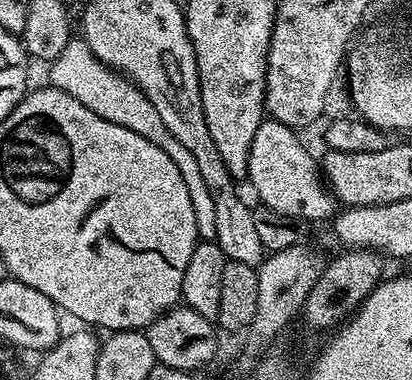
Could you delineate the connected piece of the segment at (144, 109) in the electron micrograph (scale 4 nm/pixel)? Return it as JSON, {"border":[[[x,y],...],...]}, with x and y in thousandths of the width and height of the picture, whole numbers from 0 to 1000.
{"border":[[[172,97],[160,124],[119,166],[121,205],[119,224],[133,226],[138,237],[165,242],[165,253],[184,253],[204,284],[223,284],[233,305],[262,316],[272,326],[291,326],[291,337],[311,337],[330,347],[330,358],[350,358],[369,379],[379,379],[437,442],[437,463],[447,484],[456,489],[456,516],[466,521],[466,558],[476,558],[476,600],[481,624],[490,632],[519,626],[524,600],[524,558],[519,537],[505,505],[505,489],[485,468],[483,434],[476,418],[456,400],[447,382],[437,379],[408,334],[388,316],[388,303],[371,282],[369,266],[350,247],[330,218],[316,213],[306,197],[294,195],[267,174],[257,174],[226,142],[214,116],[197,97]]]}

